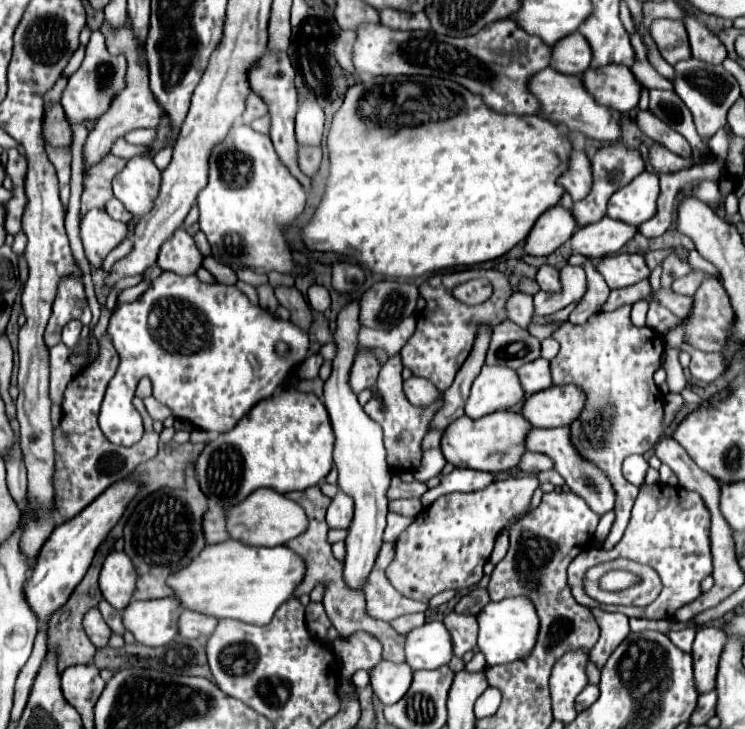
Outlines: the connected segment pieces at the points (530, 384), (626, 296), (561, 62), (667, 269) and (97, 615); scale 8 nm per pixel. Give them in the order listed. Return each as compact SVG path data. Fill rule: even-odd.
M537 358L531 364L523 364L517 370L517 374L519 374L519 380L521 380L521 386L523 386L525 394L533 394L533 392L545 390L545 388L549 388L553 384L551 382L549 362L545 358Z
M645 278L645 280L639 282L637 286L611 290L611 296L609 296L609 300L605 302L603 310L609 312L609 310L615 310L615 308L625 306L625 304L635 304L637 300L645 298L645 294L653 294L653 288L651 288L651 284L649 284L649 278Z
M575 32L553 44L549 66L561 74L583 74L591 62L591 48L587 40Z
M669 254L663 260L663 274L661 274L661 286L671 286L673 280L685 276L687 272L691 272L693 268L689 266L689 262L683 262L677 254Z
M89 610L83 618L83 628L89 636L89 640L97 646L97 648L103 648L107 646L109 638L111 638L111 628L105 624L103 616L99 610Z

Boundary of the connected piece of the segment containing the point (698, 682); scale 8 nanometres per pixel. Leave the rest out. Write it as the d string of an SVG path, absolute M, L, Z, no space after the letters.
M701 628L697 630L695 642L693 642L693 676L695 676L695 688L699 694L707 694L715 688L717 678L717 666L721 652L727 644L727 636L719 628Z

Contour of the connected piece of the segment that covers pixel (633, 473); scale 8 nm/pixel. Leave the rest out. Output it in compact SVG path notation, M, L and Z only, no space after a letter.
M643 456L625 458L625 462L623 462L623 476L627 478L627 482L639 486L645 480L647 468L649 468L649 464L647 464L647 460Z

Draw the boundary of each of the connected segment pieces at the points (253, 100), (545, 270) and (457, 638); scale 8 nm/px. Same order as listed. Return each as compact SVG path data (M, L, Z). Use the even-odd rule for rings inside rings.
M249 94L247 98L247 108L243 112L243 122L251 124L255 118L267 116L267 104L263 102L263 98L257 98L255 94Z
M543 264L537 270L535 280L541 286L541 290L545 290L545 292L559 292L559 288L561 288L561 284L559 284L559 272L557 272L555 266L549 266L549 264Z
M449 612L449 614L445 616L443 624L445 624L447 630L451 632L455 656L463 656L467 650L475 648L475 644L477 644L477 632L479 632L477 616L473 616L473 614Z

